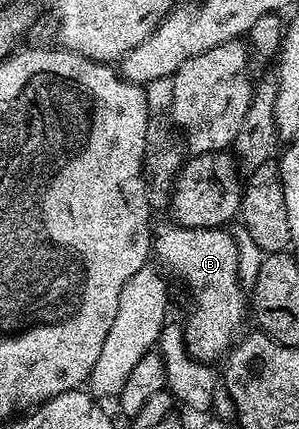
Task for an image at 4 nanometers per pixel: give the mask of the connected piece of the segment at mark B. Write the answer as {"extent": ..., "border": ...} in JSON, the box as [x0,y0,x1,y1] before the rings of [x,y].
{"extent":[152,223,247,363],"border":[[[172,223],[158,224],[153,234],[152,252],[166,270],[169,268],[185,284],[193,300],[189,318],[183,321],[183,340],[189,354],[197,362],[213,363],[216,357],[224,358],[242,332],[241,320],[245,313],[247,317],[247,293],[242,285],[237,241],[232,232],[225,227],[188,229]]]}

